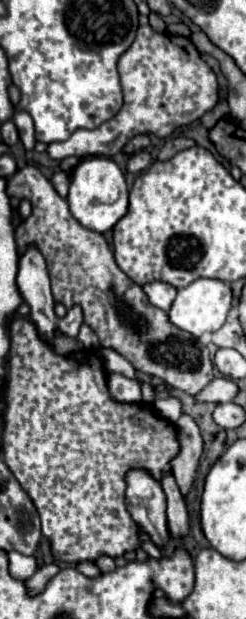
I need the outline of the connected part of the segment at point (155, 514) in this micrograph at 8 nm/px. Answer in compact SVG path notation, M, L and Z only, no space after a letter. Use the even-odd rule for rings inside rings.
M130 468L126 472L126 508L132 520L152 536L156 546L168 542L166 496L158 480L144 468Z

